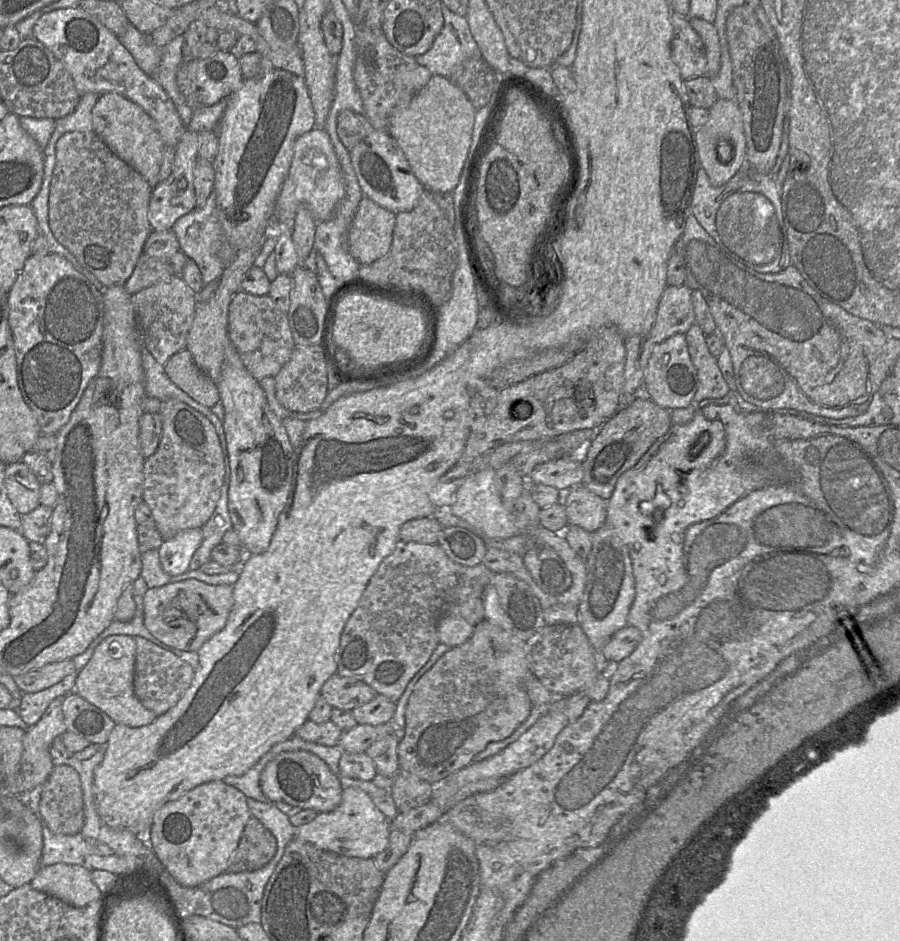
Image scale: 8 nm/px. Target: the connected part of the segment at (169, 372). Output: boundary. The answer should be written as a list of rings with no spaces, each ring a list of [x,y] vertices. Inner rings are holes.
[[[187,349],[172,355],[163,368],[168,378],[199,404],[211,408],[220,401],[216,384],[198,368]]]

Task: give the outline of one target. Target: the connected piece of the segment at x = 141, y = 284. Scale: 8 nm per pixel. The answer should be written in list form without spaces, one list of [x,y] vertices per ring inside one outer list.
[[[142,252],[131,276],[125,282],[124,288],[127,293],[133,295],[149,286],[166,281],[174,275],[176,274],[170,262],[162,261]]]

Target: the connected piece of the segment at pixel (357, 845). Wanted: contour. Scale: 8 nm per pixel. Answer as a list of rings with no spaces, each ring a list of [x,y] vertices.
[[[349,787],[343,790],[342,801],[335,810],[319,813],[310,823],[296,827],[294,838],[342,856],[373,859],[388,847],[390,823],[367,793],[359,788]]]

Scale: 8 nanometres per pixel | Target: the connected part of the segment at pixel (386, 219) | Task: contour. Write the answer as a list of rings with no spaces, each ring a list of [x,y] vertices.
[[[363,196],[348,229],[349,251],[360,265],[384,257],[390,250],[396,213]]]

